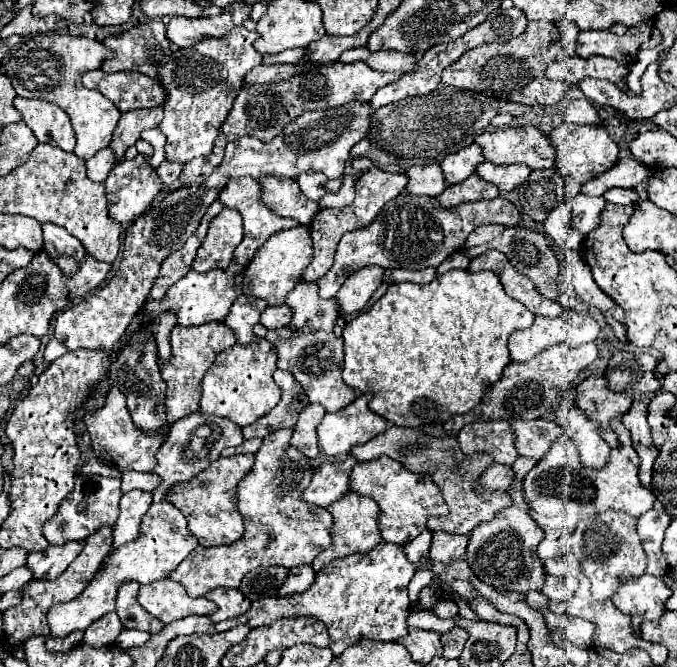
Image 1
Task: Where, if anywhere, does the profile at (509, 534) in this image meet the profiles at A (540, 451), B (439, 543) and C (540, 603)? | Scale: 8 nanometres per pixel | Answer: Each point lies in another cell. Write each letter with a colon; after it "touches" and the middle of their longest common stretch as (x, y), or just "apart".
A: touches (527, 457)
B: touches (466, 547)
C: touches (529, 590)

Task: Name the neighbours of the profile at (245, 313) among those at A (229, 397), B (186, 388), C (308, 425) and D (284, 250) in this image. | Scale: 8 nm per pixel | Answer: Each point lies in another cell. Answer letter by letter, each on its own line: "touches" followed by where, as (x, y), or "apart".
A: touches (247, 344)
B: touches (231, 329)
C: apart
D: touches (257, 297)

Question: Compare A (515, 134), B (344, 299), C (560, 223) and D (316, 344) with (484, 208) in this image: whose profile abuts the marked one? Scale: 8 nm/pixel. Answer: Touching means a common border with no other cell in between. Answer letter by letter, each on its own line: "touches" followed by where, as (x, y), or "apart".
A: apart
B: touches (354, 271)
C: apart
D: touches (319, 296)

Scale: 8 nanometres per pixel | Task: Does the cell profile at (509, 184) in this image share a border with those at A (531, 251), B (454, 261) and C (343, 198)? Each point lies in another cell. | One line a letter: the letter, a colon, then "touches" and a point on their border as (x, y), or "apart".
A: apart
B: apart
C: apart

